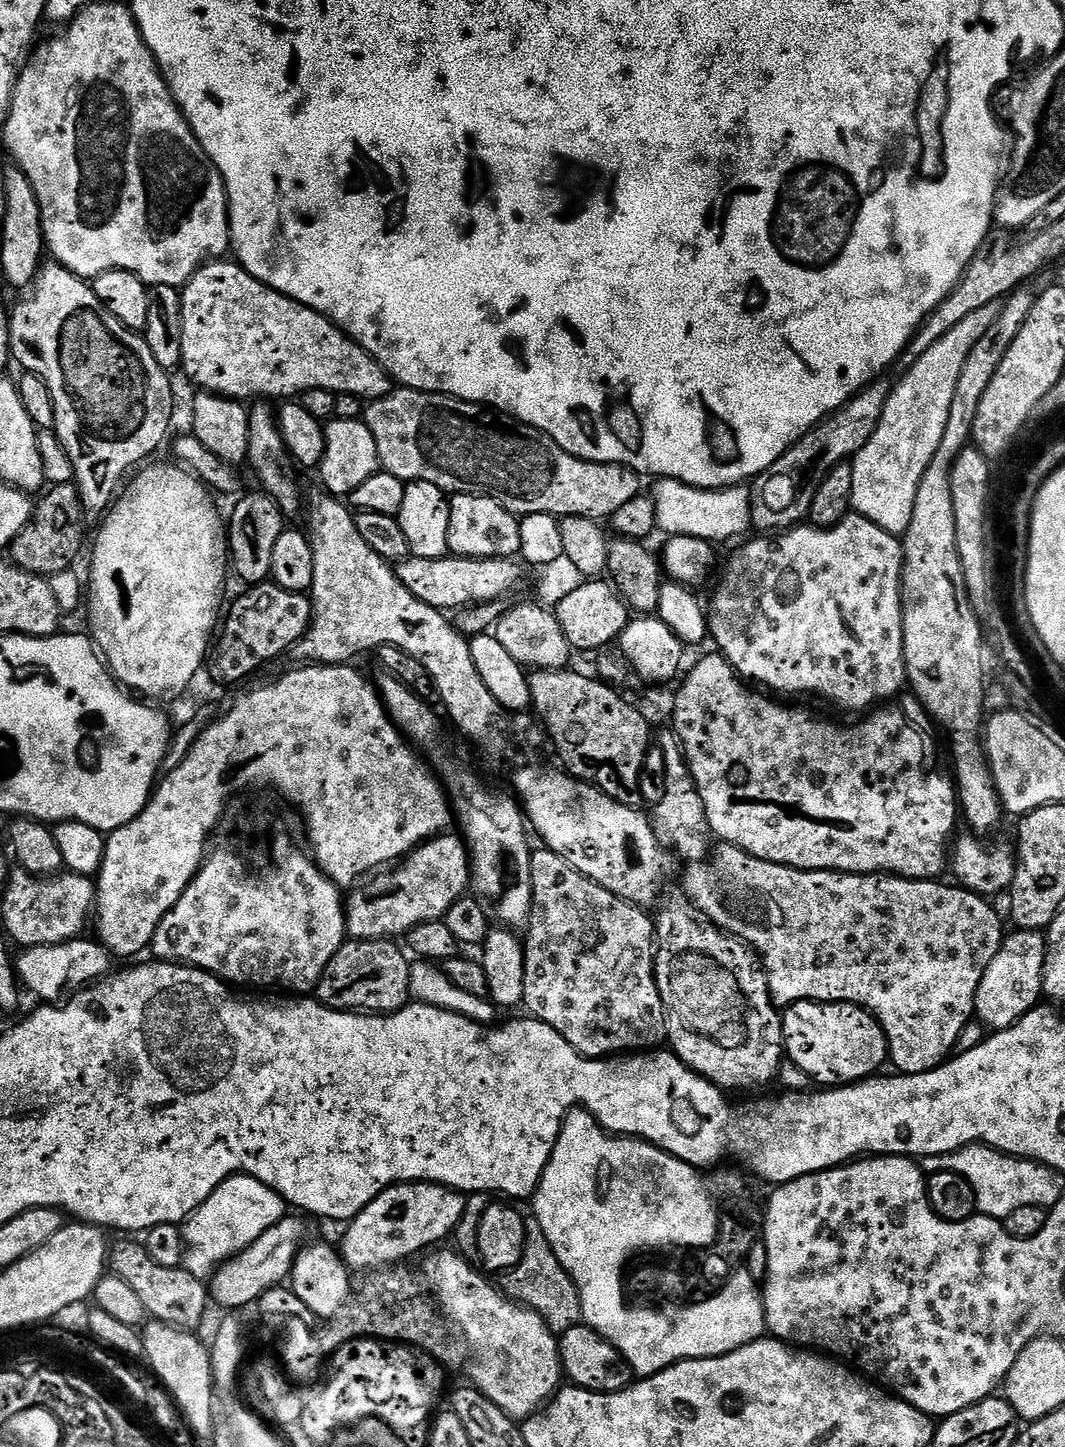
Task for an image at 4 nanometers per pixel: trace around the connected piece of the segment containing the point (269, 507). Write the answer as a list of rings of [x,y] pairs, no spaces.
[[[263,490],[255,491],[249,496],[241,495],[235,501],[237,504],[232,512],[232,520],[230,516],[226,524],[231,571],[235,575],[237,572],[248,586],[263,584],[271,577],[274,545],[278,543],[278,538],[286,530],[286,524],[284,524],[286,517],[276,505],[276,501],[269,498],[267,492]]]

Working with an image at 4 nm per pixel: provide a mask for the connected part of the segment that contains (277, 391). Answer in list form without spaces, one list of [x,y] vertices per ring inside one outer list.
[[[220,258],[215,262],[205,264],[203,268],[198,269],[193,274],[191,280],[182,288],[182,358],[180,362],[182,372],[185,372],[197,384],[195,386],[197,389],[215,392],[217,396],[227,396],[229,400],[239,400],[241,402],[248,402],[251,396],[260,396],[256,398],[273,396],[276,402],[280,402],[285,398],[298,398],[306,390],[314,390],[315,388],[330,390],[337,394],[345,392],[351,396],[359,396],[361,401],[371,402],[381,400],[387,392],[392,391],[394,381],[385,372],[384,367],[366,349],[361,348],[350,337],[345,336],[332,321],[326,319],[322,314],[318,314],[313,308],[302,306],[297,300],[291,300],[290,297],[275,292],[270,286],[258,282],[258,278],[254,278],[245,268],[241,268],[239,263],[231,262],[232,264],[227,264],[226,261],[227,259]]]

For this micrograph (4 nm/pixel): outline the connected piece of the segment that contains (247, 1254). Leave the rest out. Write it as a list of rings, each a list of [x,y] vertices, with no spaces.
[[[286,1214],[277,1224],[270,1226],[270,1230],[262,1234],[262,1238],[258,1238],[237,1256],[231,1256],[210,1277],[211,1299],[228,1308],[224,1310],[252,1308],[267,1291],[281,1287],[291,1277],[296,1255],[305,1247],[304,1235],[308,1232],[307,1222],[309,1223],[303,1215]]]

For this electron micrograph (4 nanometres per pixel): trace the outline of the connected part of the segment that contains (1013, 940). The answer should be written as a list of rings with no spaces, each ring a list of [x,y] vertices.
[[[1012,930],[1005,935],[994,962],[986,970],[976,995],[975,1019],[988,1030],[1014,1026],[1030,1009],[1041,1003],[1044,991],[1044,959],[1046,936],[1043,931]]]

